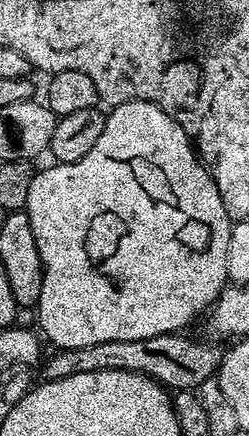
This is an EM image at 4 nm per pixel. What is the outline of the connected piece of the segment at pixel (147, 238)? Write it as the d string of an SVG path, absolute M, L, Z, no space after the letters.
M126 102L110 107L105 120L105 132L93 144L92 150L76 162L51 164L48 170L34 175L29 184L29 196L25 213L33 224L33 240L37 240L37 252L41 252L43 283L37 307L37 326L42 337L59 350L81 349L103 344L105 341L145 340L162 334L183 332L186 326L204 312L210 311L229 282L227 257L233 220L221 204L217 184L211 179L211 171L203 165L191 138L168 114L154 102Z

